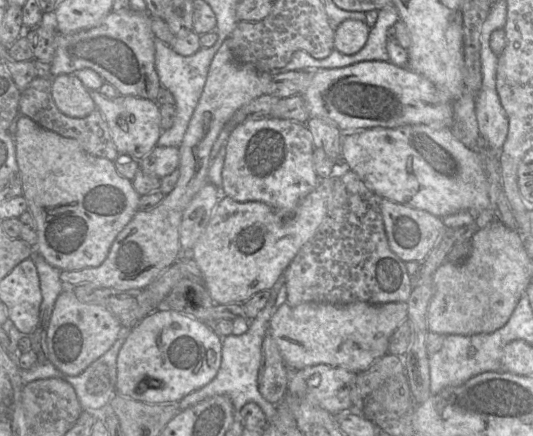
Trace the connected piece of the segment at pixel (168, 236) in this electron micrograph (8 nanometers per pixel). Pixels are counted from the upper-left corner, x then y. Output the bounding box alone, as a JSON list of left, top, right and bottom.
[60,38,272,290]

